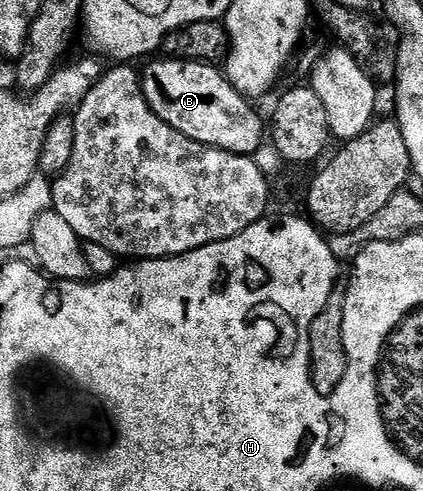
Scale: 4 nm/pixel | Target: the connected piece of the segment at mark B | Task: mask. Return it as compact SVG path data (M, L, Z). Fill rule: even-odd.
M176 59L150 60L144 70L140 70L141 87L151 111L163 119L175 131L187 135L187 139L195 139L208 145L211 149L222 149L228 153L243 153L252 155L261 148L267 137L267 125L261 122L261 117L252 109L250 98L237 93L233 84L225 77L224 72L216 64L203 61L178 61Z

